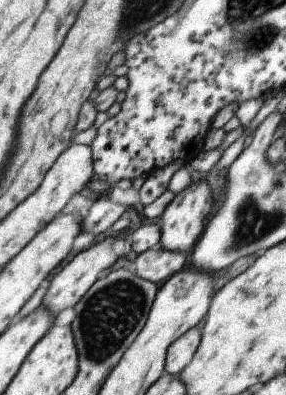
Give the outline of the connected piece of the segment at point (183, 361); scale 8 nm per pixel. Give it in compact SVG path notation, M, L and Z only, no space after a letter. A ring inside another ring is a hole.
M196 326L188 329L180 335L166 351L164 372L169 375L177 375L189 361L200 341L200 332Z

